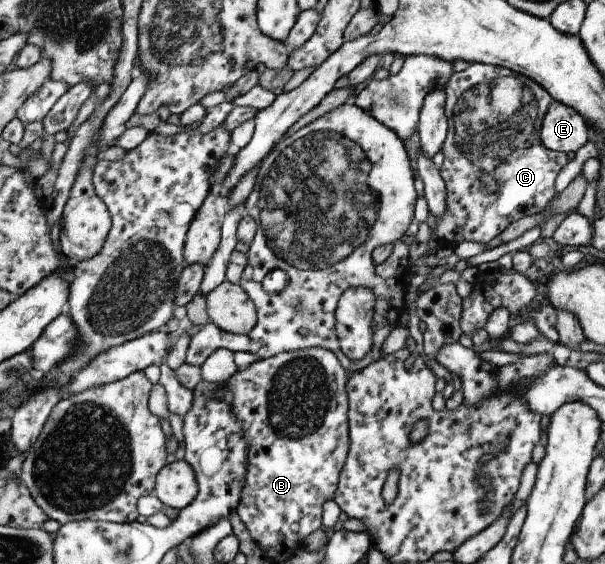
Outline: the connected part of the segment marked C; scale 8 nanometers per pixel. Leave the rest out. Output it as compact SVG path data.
M470 63L464 71L452 73L445 86L447 96L445 100L445 113L450 121L450 125L445 141L441 146L445 158L439 173L445 182L447 210L443 212L443 215L439 216L439 219L437 218L437 225L433 230L434 238L436 238L439 246L448 246L449 248L454 248L460 242L464 242L464 240L480 242L480 244L485 245L492 238L496 238L512 222L524 217L537 215L545 210L549 202L555 197L554 181L556 180L556 176L566 166L569 159L565 152L550 150L541 143L541 125L553 98L549 92L546 92L544 88L531 78L498 65Z

